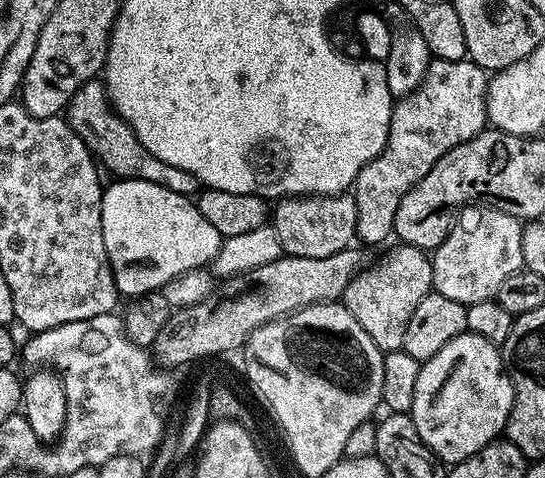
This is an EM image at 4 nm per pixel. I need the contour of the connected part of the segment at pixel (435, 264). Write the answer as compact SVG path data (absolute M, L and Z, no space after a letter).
M467 205L457 215L458 220L455 223L453 220L446 239L432 252L433 290L467 305L495 298L500 284L512 273L523 270L523 224L515 215L485 205Z

